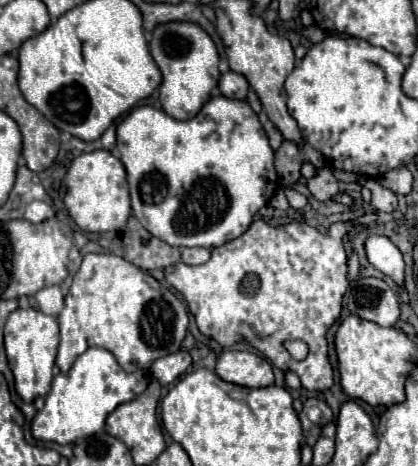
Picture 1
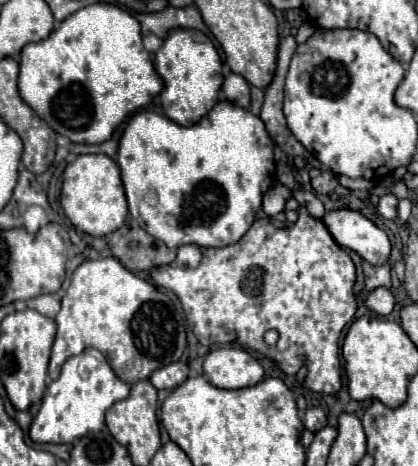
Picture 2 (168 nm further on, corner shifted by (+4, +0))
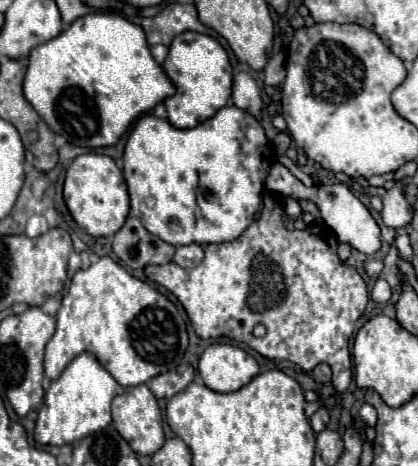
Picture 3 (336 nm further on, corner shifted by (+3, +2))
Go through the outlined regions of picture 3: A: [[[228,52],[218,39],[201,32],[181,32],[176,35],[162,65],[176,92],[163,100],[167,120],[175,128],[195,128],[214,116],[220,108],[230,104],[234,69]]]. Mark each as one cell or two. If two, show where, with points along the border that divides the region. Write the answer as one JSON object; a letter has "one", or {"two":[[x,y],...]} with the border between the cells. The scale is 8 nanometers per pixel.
{"A":"one"}

